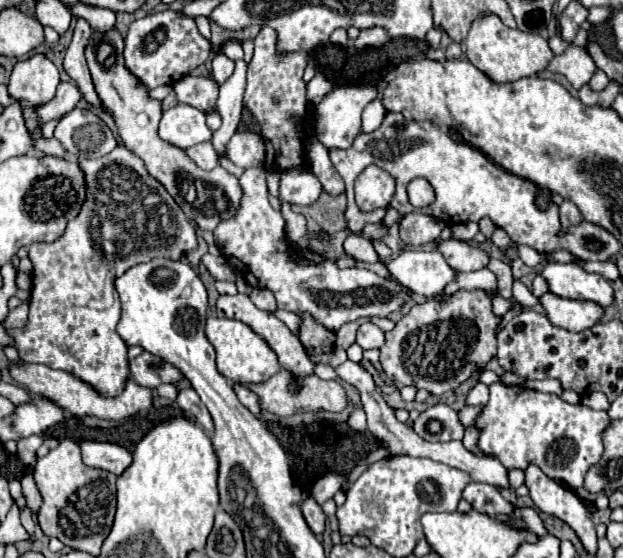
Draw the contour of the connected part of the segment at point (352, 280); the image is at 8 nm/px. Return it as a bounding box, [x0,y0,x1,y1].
[218,168,412,332]

